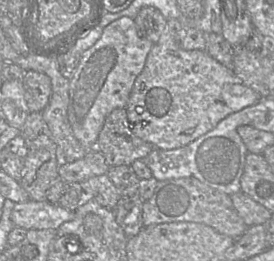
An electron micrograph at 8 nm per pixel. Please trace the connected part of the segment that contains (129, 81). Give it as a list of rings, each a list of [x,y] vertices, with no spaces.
[[[122,17],[103,28],[98,41],[86,50],[69,80],[67,117],[73,135],[85,148],[96,148],[106,117],[114,109],[125,109],[134,82],[143,71],[153,43],[139,37],[135,21]]]

